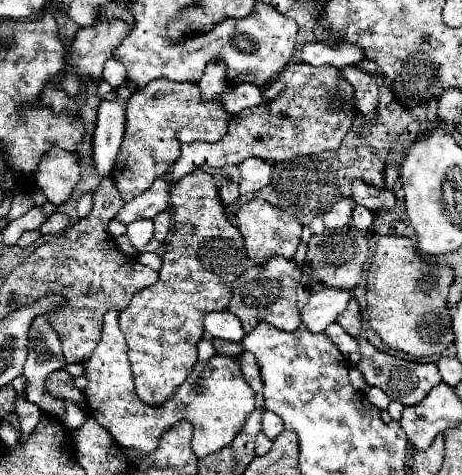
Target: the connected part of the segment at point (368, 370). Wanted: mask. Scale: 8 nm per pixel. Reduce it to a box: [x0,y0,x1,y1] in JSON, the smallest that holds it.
[357,339,441,407]

